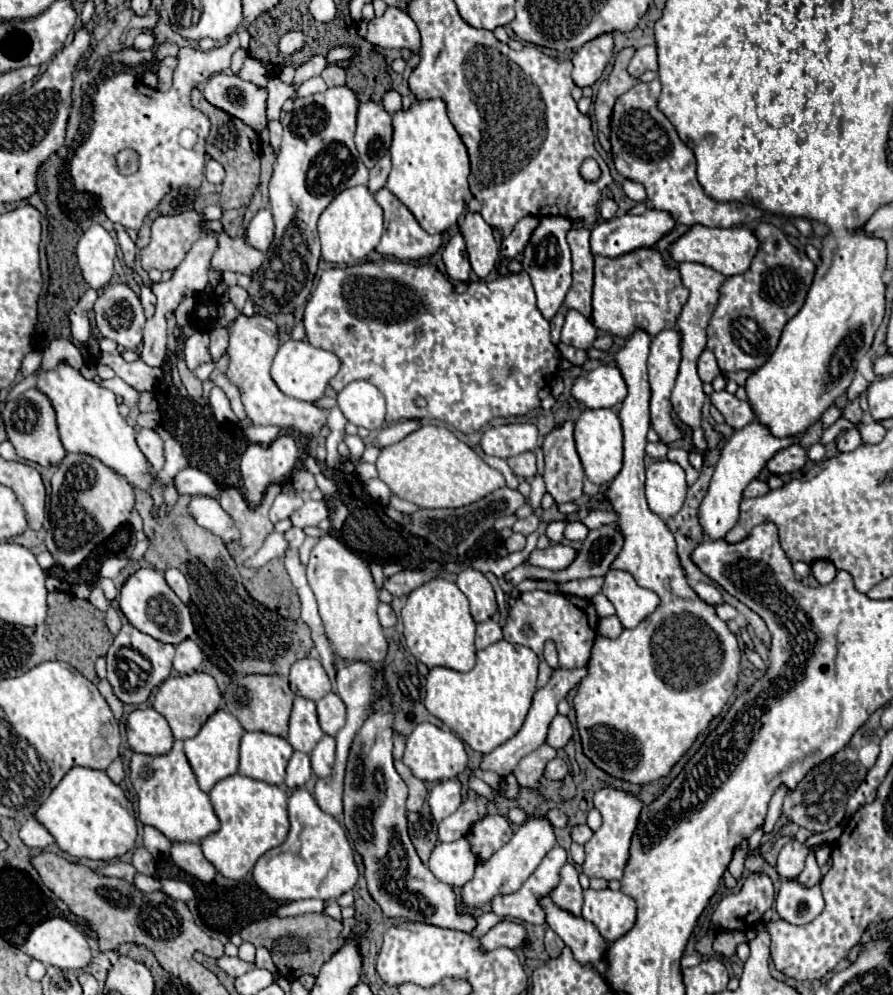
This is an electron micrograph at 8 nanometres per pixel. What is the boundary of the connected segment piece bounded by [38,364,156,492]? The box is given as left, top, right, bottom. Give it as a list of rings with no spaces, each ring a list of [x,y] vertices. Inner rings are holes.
[[[60,364],[50,372],[42,372],[38,378],[38,390],[52,400],[58,416],[60,440],[66,452],[78,452],[98,458],[102,464],[126,478],[134,488],[150,492],[156,476],[152,474],[146,456],[136,444],[134,428],[118,412],[116,396],[110,390],[104,390],[94,380],[86,380],[78,370],[66,364]]]

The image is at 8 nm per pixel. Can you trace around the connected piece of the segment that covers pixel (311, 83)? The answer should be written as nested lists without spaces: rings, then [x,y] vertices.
[[[320,76],[316,78],[310,78],[306,80],[300,88],[298,88],[298,96],[312,96],[312,94],[318,94],[318,92],[324,92],[326,90],[326,84]]]

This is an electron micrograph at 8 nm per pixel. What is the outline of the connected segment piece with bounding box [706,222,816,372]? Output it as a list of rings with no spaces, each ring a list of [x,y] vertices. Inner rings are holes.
[[[760,222],[752,232],[760,242],[758,252],[752,258],[752,264],[744,274],[736,274],[736,276],[730,276],[724,280],[724,284],[720,286],[720,298],[718,298],[716,310],[712,312],[712,318],[710,318],[708,328],[706,328],[706,332],[708,332],[706,348],[714,352],[720,370],[726,370],[726,372],[756,370],[770,358],[770,354],[778,346],[784,324],[792,316],[796,316],[800,312],[800,308],[804,306],[804,298],[812,286],[812,278],[816,272],[814,262],[806,254],[802,258],[798,254],[798,250],[788,242],[784,232],[778,230],[774,224]]]

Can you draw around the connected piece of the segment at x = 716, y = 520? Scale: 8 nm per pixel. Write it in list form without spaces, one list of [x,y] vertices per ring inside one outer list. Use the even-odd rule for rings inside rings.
[[[752,422],[746,428],[738,430],[732,434],[732,438],[724,444],[718,466],[714,470],[710,488],[706,498],[700,504],[700,524],[704,528],[704,534],[710,540],[722,540],[728,530],[734,528],[738,516],[740,516],[740,500],[742,500],[742,490],[748,486],[750,480],[754,480],[760,470],[766,466],[766,462],[782,448],[794,444],[796,438],[774,438],[768,428],[764,428],[760,422]]]

